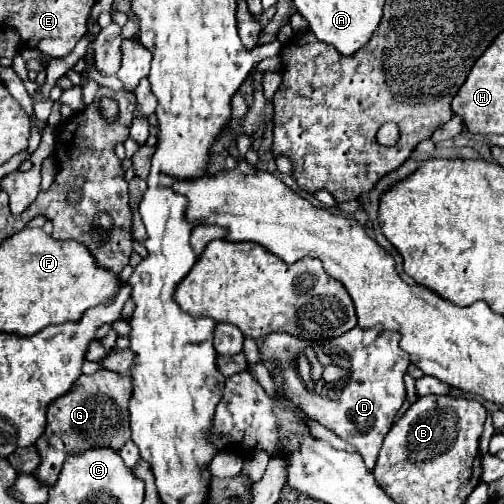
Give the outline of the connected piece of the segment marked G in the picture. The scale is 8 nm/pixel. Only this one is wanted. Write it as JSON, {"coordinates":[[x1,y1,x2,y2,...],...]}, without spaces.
{"coordinates":[[97,370,91,376,81,376,69,394,51,402,47,408,47,426,43,436,37,440,37,450,41,456,39,468,33,472,43,484,53,486,61,472,61,466,69,454,85,452,89,448,113,448,121,450,121,446,129,440,129,412,127,404,133,394,133,384,129,376]]}

